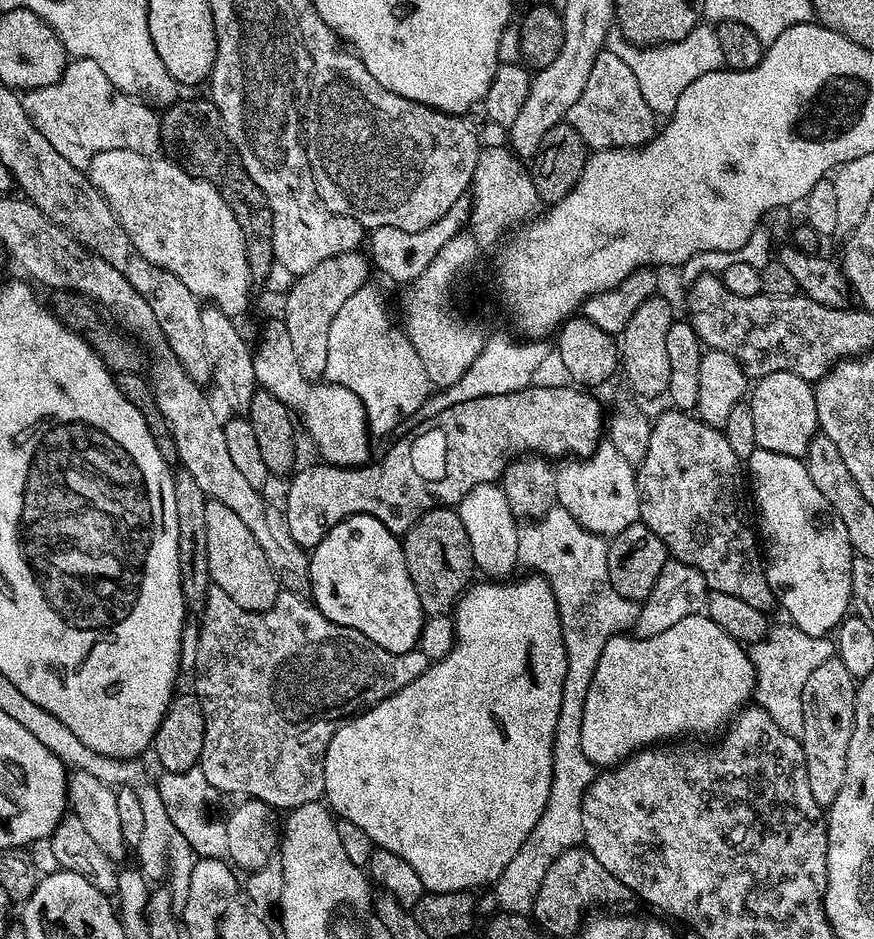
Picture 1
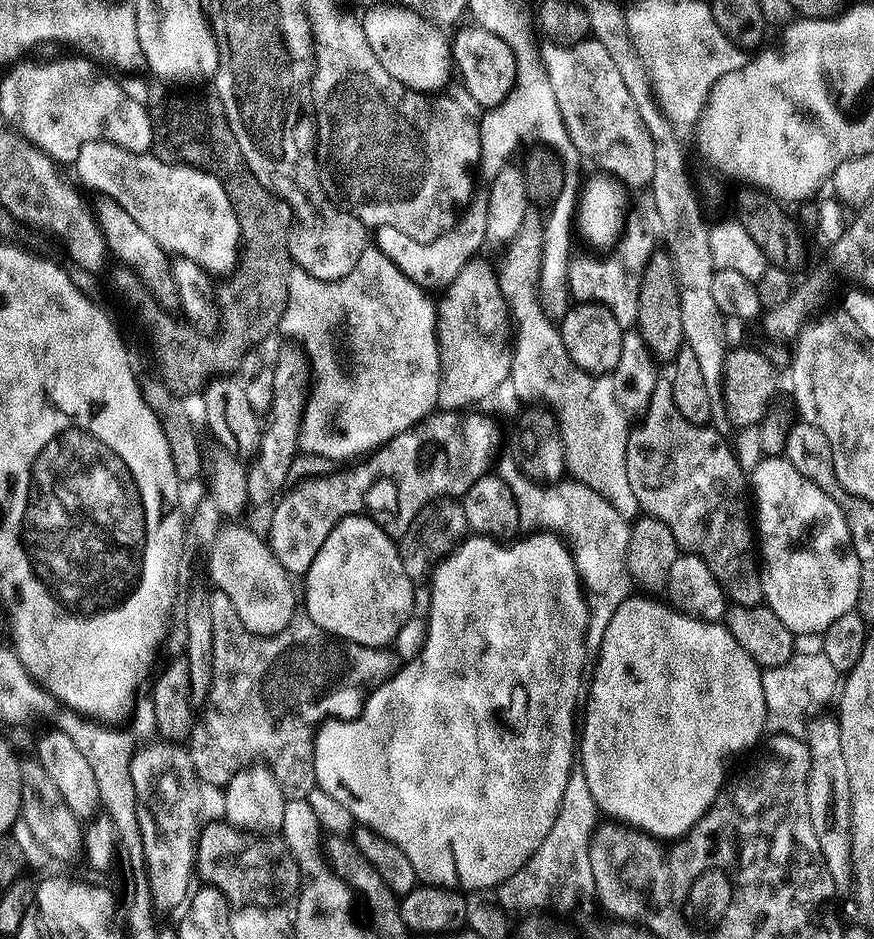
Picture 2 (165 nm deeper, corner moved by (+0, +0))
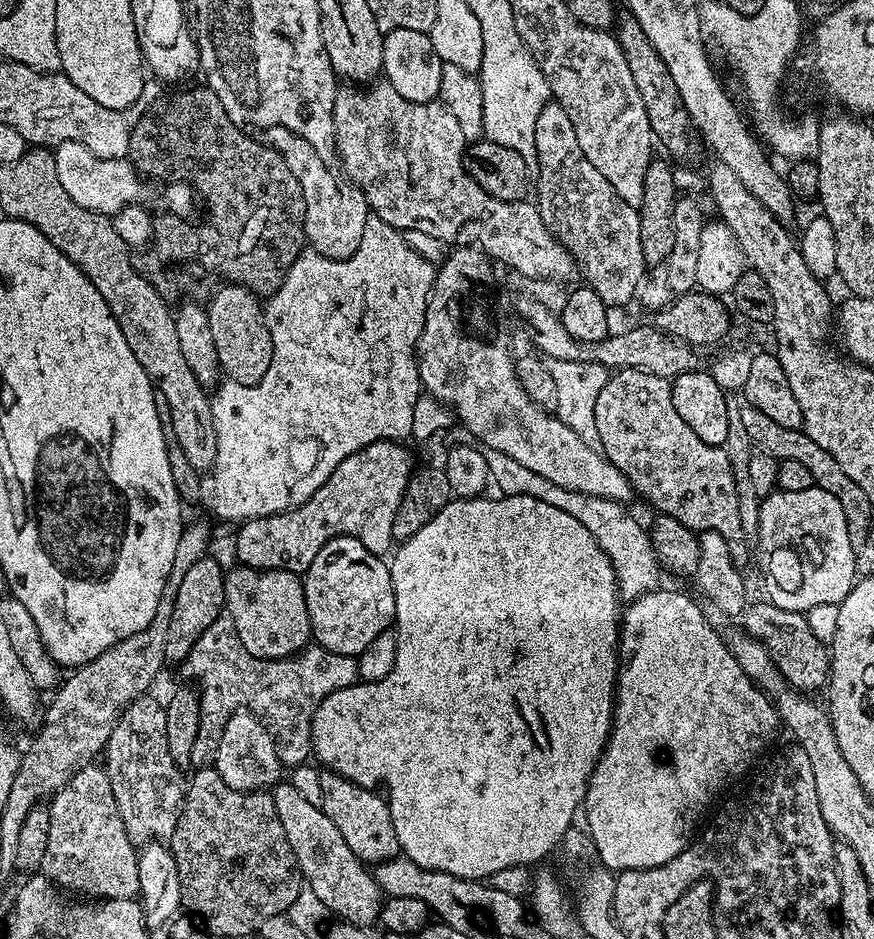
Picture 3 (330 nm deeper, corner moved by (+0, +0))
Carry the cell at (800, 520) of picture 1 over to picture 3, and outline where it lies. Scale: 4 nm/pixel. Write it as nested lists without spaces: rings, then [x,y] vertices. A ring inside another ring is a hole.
[[[807,486],[808,488],[796,488],[793,492],[781,492],[775,490],[763,497],[760,502],[760,532],[758,542],[760,542],[760,556],[764,559],[764,588],[768,591],[767,599],[774,606],[778,606],[782,610],[790,610],[791,612],[808,611],[814,606],[826,606],[827,604],[841,604],[846,598],[846,594],[850,594],[850,590],[856,585],[858,573],[856,570],[856,547],[850,542],[850,534],[846,531],[846,514],[842,514],[842,505],[839,504],[838,498],[834,498],[834,494],[830,494],[826,490],[815,486]]]

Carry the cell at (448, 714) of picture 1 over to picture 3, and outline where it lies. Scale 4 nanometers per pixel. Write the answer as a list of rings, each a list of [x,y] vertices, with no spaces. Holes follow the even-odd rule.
[[[504,494],[499,498],[453,498],[418,534],[395,549],[390,560],[396,595],[394,631],[398,642],[394,670],[381,680],[357,682],[330,694],[314,714],[310,741],[311,751],[324,763],[325,769],[364,788],[375,789],[376,784],[388,787],[388,809],[394,818],[394,830],[398,830],[403,855],[423,868],[442,870],[467,880],[484,880],[498,870],[533,866],[547,854],[548,848],[561,847],[564,835],[573,827],[572,819],[581,811],[588,779],[612,732],[616,674],[620,671],[622,597],[616,589],[614,566],[602,546],[594,542],[594,534],[578,518],[566,514],[566,510],[558,510],[558,506],[550,506],[550,502],[523,494]]]

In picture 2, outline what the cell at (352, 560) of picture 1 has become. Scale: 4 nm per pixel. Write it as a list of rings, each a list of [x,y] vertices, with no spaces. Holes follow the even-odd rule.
[[[366,514],[347,516],[336,523],[302,580],[303,611],[323,632],[341,642],[388,648],[414,614],[417,585],[402,566],[397,541]]]

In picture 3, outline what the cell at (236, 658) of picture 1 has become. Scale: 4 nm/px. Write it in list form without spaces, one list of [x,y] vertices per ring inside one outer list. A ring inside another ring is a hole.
[[[222,614],[214,626],[194,642],[186,661],[186,669],[197,680],[202,710],[198,739],[194,741],[193,765],[208,766],[215,761],[224,727],[230,717],[241,710],[251,712],[264,723],[270,738],[274,738],[281,765],[303,765],[310,756],[312,719],[318,706],[330,698],[330,694],[357,683],[360,671],[356,661],[355,656],[334,654],[319,646],[309,646],[285,660],[259,660],[242,646],[234,618]]]

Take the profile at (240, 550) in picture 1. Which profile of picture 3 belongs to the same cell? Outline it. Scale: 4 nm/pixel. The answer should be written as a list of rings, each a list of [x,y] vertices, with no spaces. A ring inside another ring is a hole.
[[[229,567],[224,577],[224,607],[226,615],[234,618],[238,638],[242,638],[242,646],[246,646],[246,650],[259,660],[285,660],[287,656],[294,656],[309,647],[313,639],[312,623],[306,610],[303,579],[295,572],[283,572],[277,568],[235,567]]]

